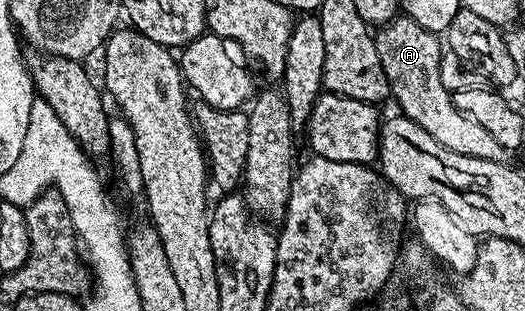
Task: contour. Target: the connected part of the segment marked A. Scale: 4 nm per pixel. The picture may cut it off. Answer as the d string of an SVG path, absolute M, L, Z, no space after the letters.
M398 16L380 27L376 31L375 37L379 52L379 64L383 64L383 72L387 76L392 101L397 101L397 106L401 109L398 111L404 117L419 124L419 128L423 128L423 132L427 132L427 136L435 136L435 140L439 140L439 144L443 144L443 148L451 148L451 152L459 152L463 156L475 156L479 160L506 161L507 151L501 147L499 140L495 140L495 136L491 136L491 132L487 132L487 128L483 128L483 124L475 124L475 120L471 120L463 112L459 112L459 108L455 108L453 103L452 93L445 90L443 80L440 79L443 42L438 35L432 34L431 31L419 24L415 24L415 20Z

